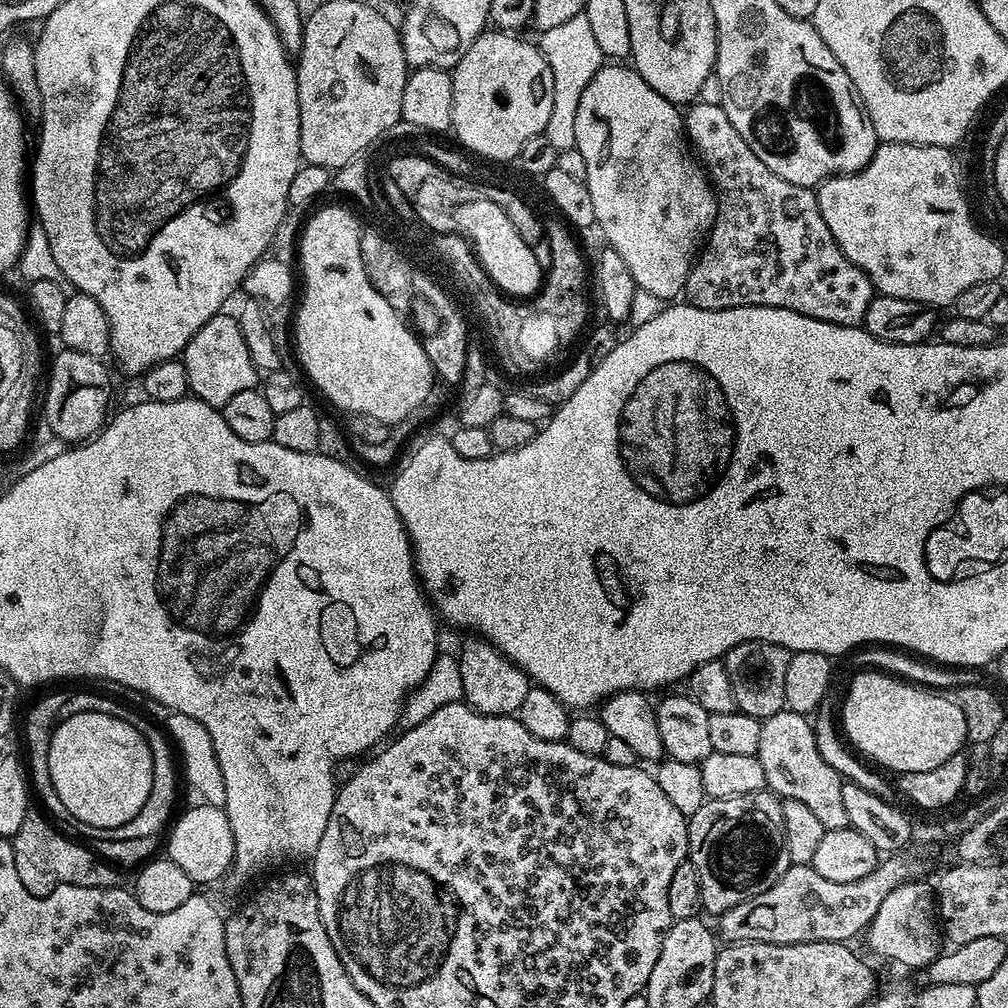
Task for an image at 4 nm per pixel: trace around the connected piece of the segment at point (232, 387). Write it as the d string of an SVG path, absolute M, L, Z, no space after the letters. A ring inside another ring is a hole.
M223 310L210 318L210 322L206 322L206 326L202 326L202 330L194 334L194 338L190 338L183 350L182 361L189 393L195 399L221 410L230 402L230 398L243 391L255 389L258 384L256 367L250 358L250 350L246 350L246 338L242 338L238 322Z

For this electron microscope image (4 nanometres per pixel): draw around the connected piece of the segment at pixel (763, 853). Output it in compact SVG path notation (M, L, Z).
M771 791L754 794L734 794L734 798L705 799L704 804L688 822L688 860L698 874L698 890L700 906L706 913L719 914L730 910L730 906L738 906L738 902L746 902L746 898L754 898L754 894L762 894L762 890L770 890L782 874L792 867L793 862L786 851L786 826L782 822L781 797Z

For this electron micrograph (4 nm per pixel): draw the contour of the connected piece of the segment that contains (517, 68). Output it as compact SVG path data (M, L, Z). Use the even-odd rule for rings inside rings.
M485 30L451 69L454 86L451 131L456 132L457 138L470 151L488 160L515 161L522 146L526 146L530 138L543 133L546 122L550 122L550 109L554 107L554 74L550 74L550 66L539 47L535 43L527 44L520 38L510 32Z

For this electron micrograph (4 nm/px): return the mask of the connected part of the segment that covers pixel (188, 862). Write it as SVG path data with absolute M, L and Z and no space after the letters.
M196 802L193 808L182 812L175 817L171 825L172 833L171 828L167 833L168 840L166 836L167 859L172 860L174 866L181 868L186 873L186 878L192 880L193 885L212 884L215 880L223 881L234 858L234 830L230 830L230 818L224 813L223 808L203 802Z

